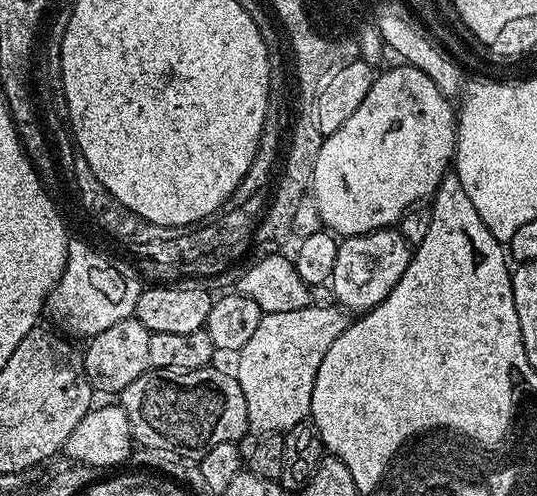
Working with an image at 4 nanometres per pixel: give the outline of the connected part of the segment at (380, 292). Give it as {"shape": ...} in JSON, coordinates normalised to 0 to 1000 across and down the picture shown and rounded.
{"shape":[[[709,458],[706,466],[639,480],[629,494],[626,534],[615,560],[622,595],[631,605],[622,603],[652,631],[693,625],[708,615],[708,607],[715,607],[715,599],[723,599],[723,591],[730,591],[737,567],[752,558],[752,542],[760,542],[765,512],[765,492],[734,458]]]}

